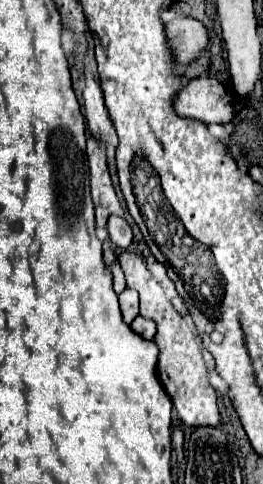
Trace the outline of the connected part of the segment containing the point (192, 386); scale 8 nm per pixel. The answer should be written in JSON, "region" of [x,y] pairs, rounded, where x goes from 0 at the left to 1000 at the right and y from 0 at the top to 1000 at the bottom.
{"region":[[[464,519],[449,527],[471,568],[479,568],[479,593],[517,597],[532,605],[532,651],[586,659],[601,671],[601,684],[586,692],[586,709],[608,721],[601,738],[601,775],[631,804],[631,812],[654,824],[654,837],[669,841],[684,866],[715,882],[760,882],[760,878],[837,878],[837,849],[821,833],[821,808],[791,787],[791,762],[760,729],[753,696],[730,688],[730,680],[707,671],[692,651],[654,634],[646,618],[624,605],[624,593],[601,585],[601,576],[563,560],[548,535],[517,523]]]}

